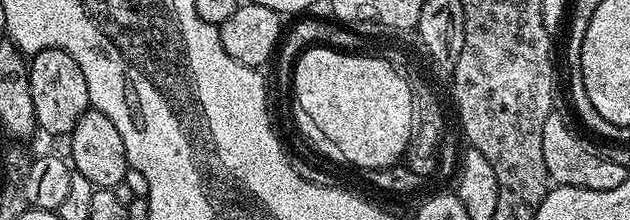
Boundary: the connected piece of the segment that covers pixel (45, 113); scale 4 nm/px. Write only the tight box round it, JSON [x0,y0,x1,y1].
[27,49,90,137]

